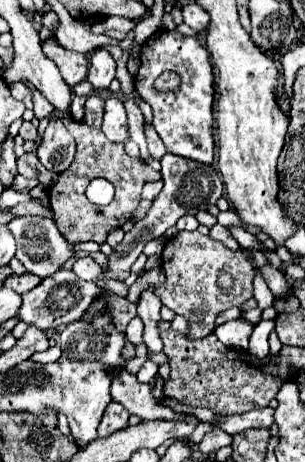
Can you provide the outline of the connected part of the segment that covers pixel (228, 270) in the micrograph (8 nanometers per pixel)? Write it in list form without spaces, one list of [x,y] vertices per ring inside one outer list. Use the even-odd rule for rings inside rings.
[[[198,230],[180,232],[172,240],[166,242],[164,252],[160,256],[162,270],[166,274],[166,282],[156,288],[156,296],[162,306],[172,312],[184,316],[190,322],[190,338],[198,340],[214,332],[214,318],[230,308],[240,307],[252,298],[252,278],[254,264],[250,262],[244,250],[232,252],[222,242],[216,242],[208,236],[202,236]],[[214,276],[214,284],[212,278]],[[220,276],[226,276],[220,280]]]

